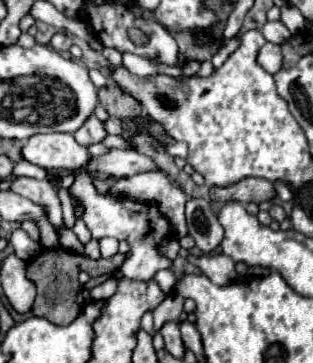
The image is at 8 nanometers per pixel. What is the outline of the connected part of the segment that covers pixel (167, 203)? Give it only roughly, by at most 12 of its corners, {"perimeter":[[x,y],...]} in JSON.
{"perimeter":[[165,170],[117,182],[97,176],[99,192],[155,200],[175,238],[187,236],[187,194]]}

